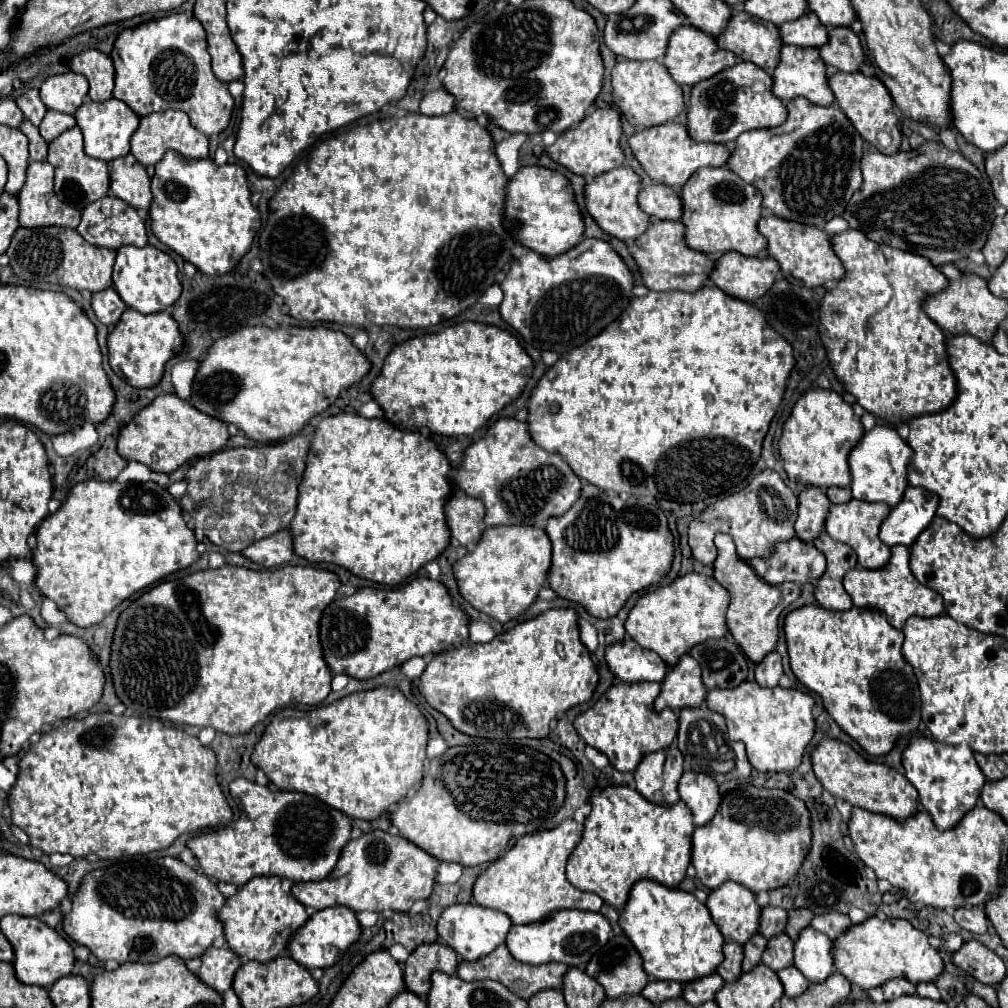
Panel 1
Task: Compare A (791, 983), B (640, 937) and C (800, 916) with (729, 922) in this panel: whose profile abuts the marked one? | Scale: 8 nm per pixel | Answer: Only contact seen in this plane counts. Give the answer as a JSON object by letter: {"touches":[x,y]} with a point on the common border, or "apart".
{"A":"apart","B":{"touches":[714,922]},"C":"apart"}

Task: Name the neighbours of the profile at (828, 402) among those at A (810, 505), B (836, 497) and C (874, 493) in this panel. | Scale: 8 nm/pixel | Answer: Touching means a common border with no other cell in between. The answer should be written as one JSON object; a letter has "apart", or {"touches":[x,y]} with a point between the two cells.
{"A":{"touches":[816,487]},"B":{"touches":[837,486]},"C":{"touches":[848,456]}}

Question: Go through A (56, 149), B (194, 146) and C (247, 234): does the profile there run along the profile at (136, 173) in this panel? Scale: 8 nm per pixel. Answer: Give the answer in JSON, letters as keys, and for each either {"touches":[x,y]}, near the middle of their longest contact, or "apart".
{"A":{"touches":[109,179]},"B":{"touches":[137,159]},"C":{"touches":[151,192]}}

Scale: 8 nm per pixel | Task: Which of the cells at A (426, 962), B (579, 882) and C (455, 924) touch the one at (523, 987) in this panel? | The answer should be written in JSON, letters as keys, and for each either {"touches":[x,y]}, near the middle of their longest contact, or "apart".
{"A":{"touches":[456,966]},"B":"apart","C":{"touches":[483,955]}}

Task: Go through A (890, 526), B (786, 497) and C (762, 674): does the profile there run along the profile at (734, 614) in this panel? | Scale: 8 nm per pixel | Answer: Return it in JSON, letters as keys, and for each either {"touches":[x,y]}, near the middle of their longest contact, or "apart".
{"A":"apart","B":{"touches":[733,544]},"C":{"touches":[764,656]}}

